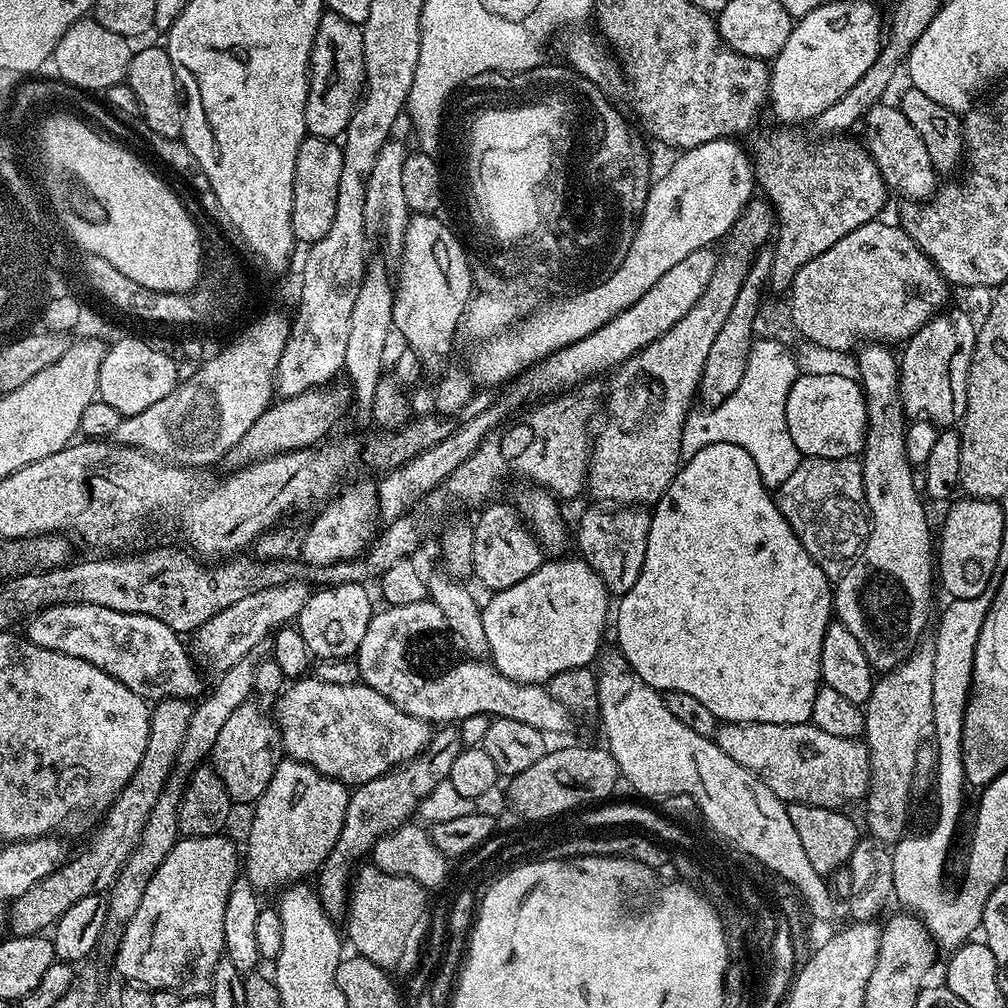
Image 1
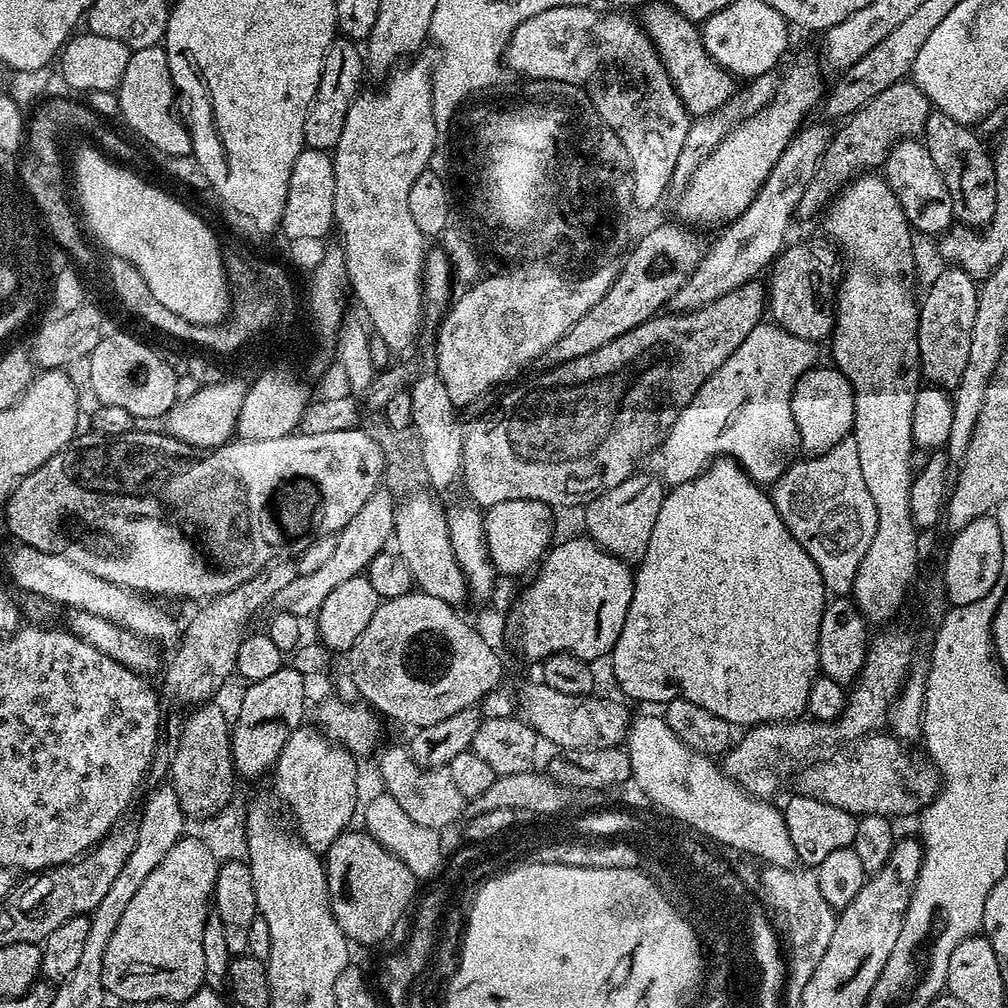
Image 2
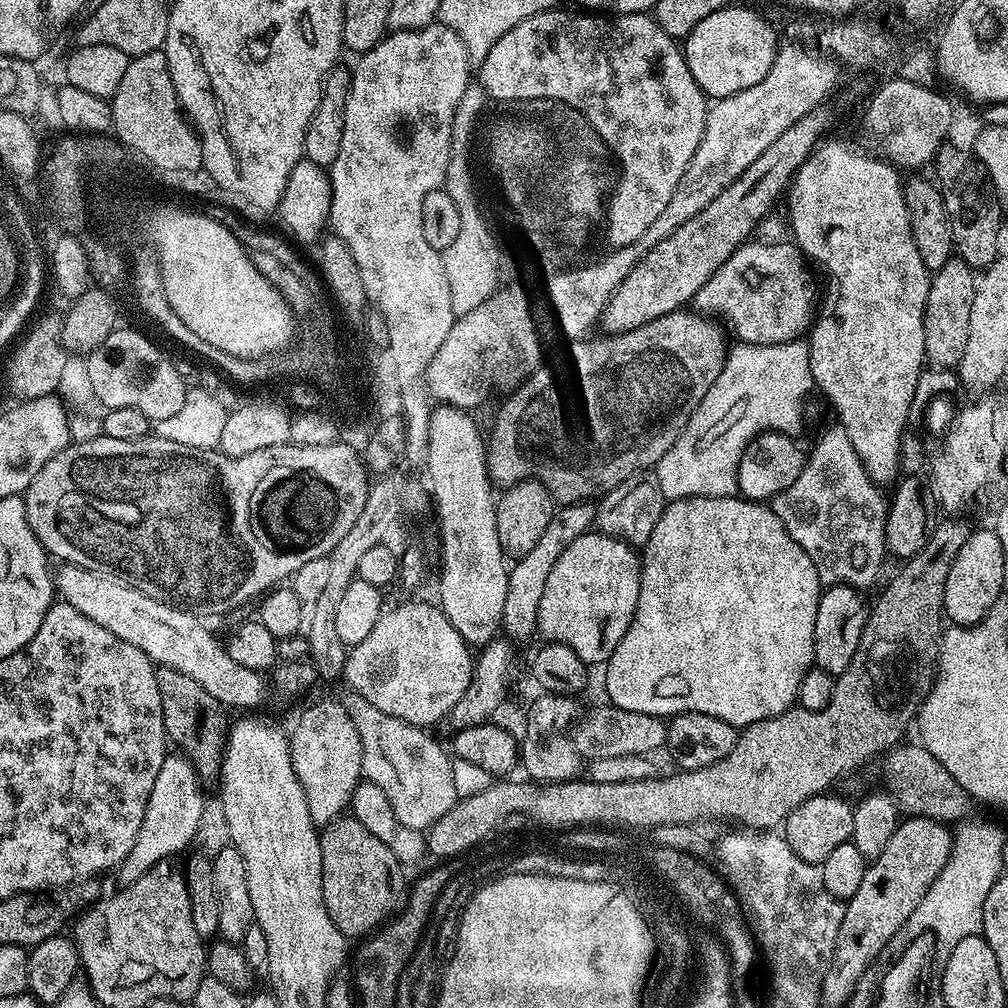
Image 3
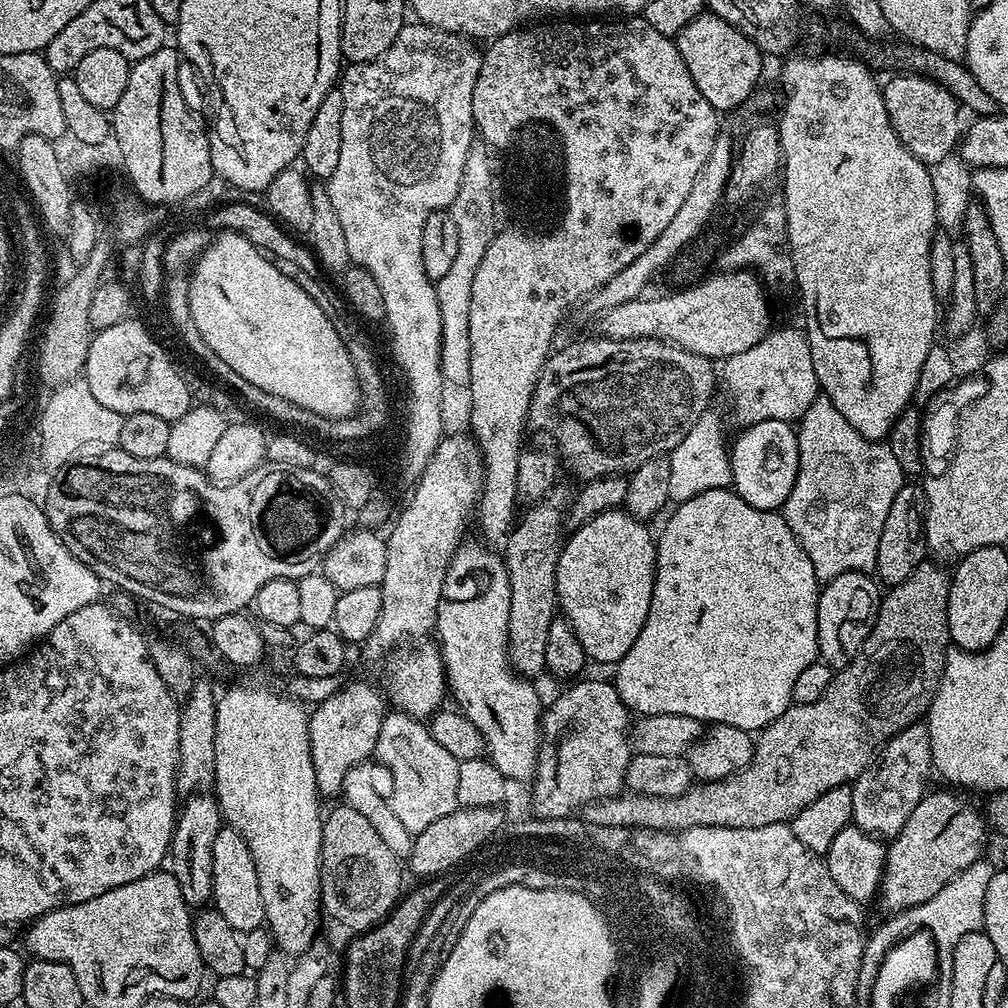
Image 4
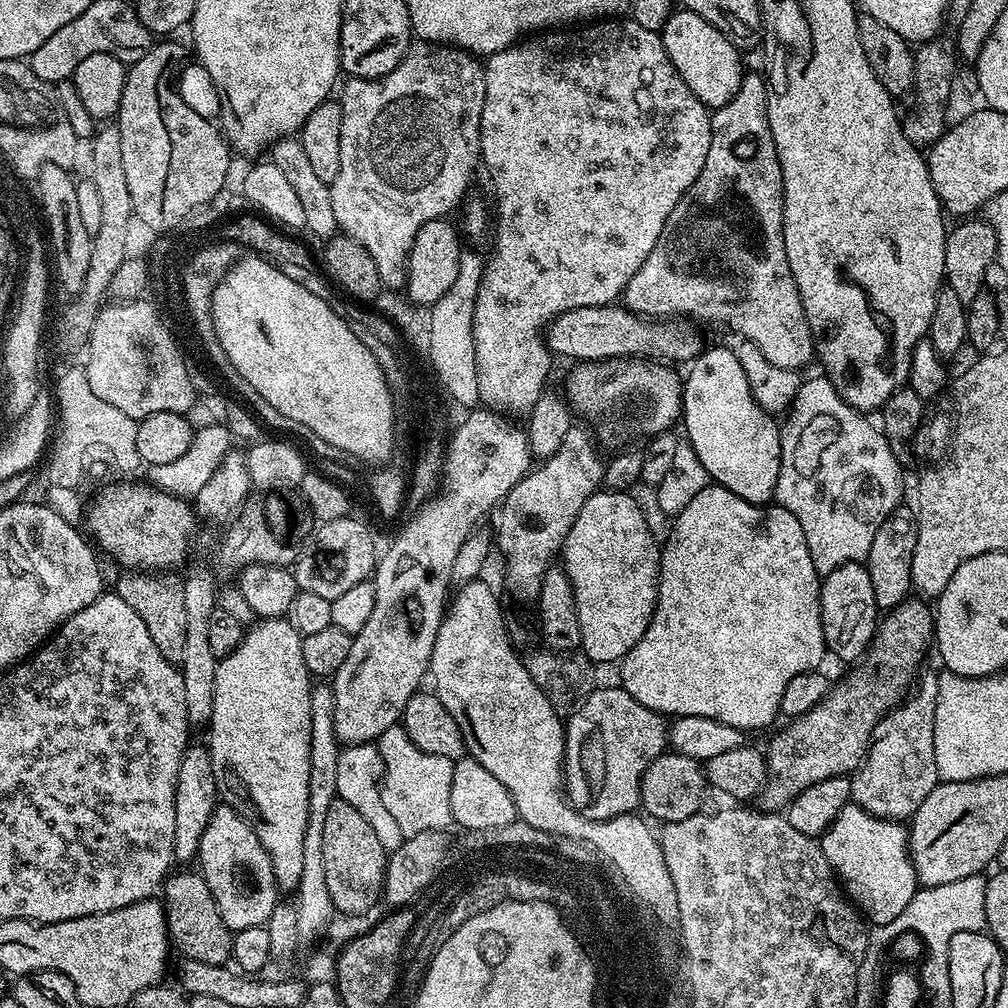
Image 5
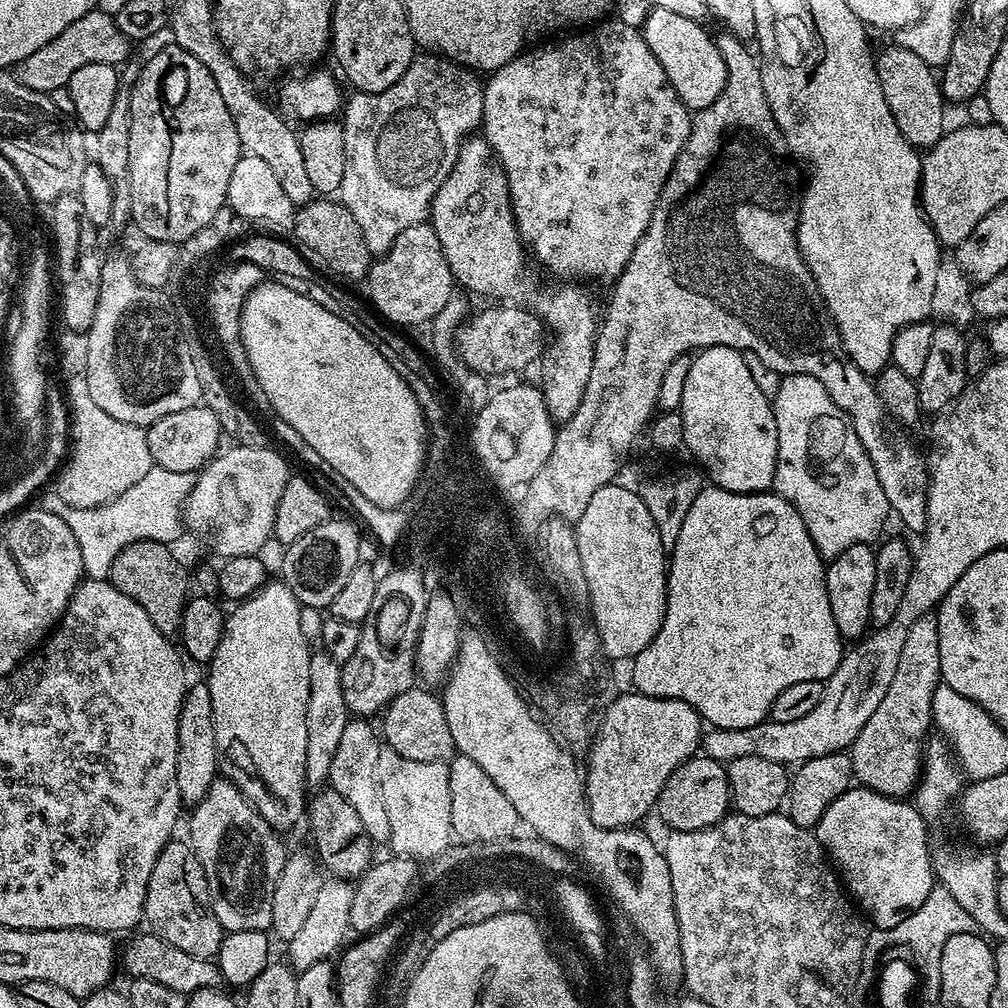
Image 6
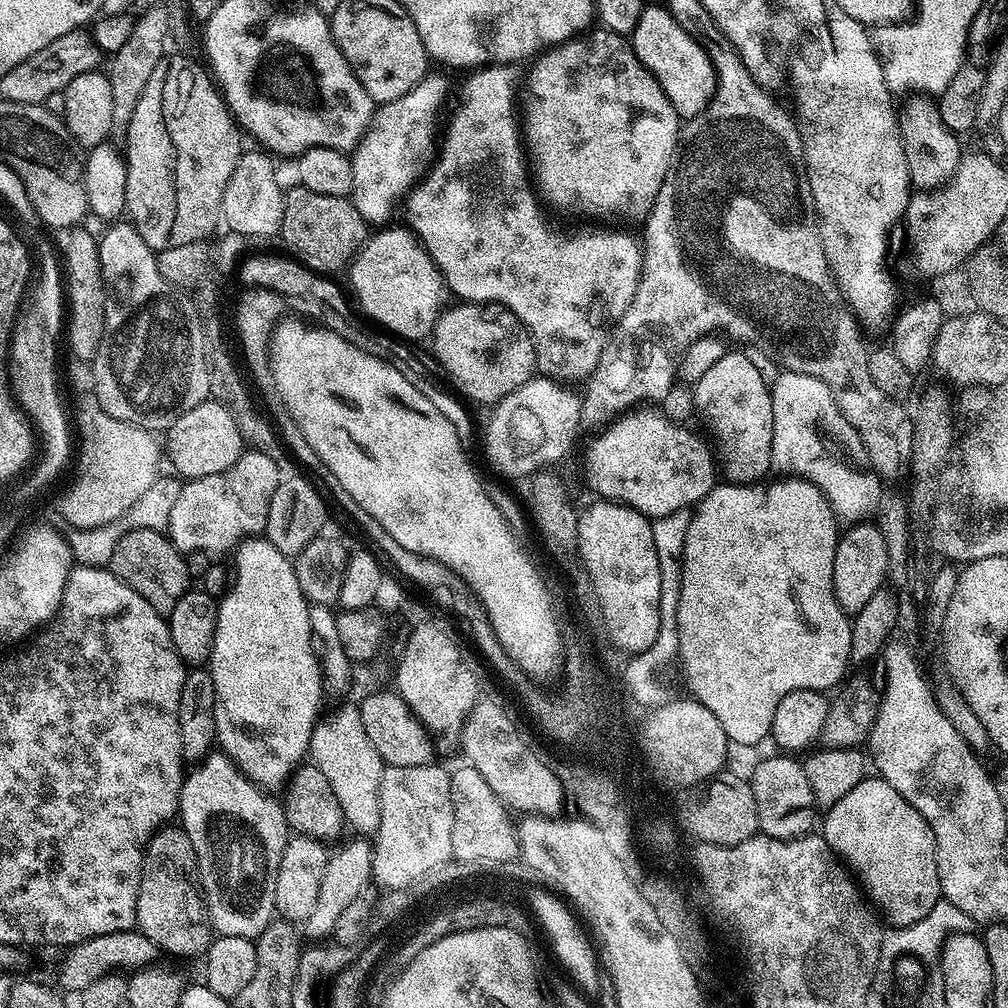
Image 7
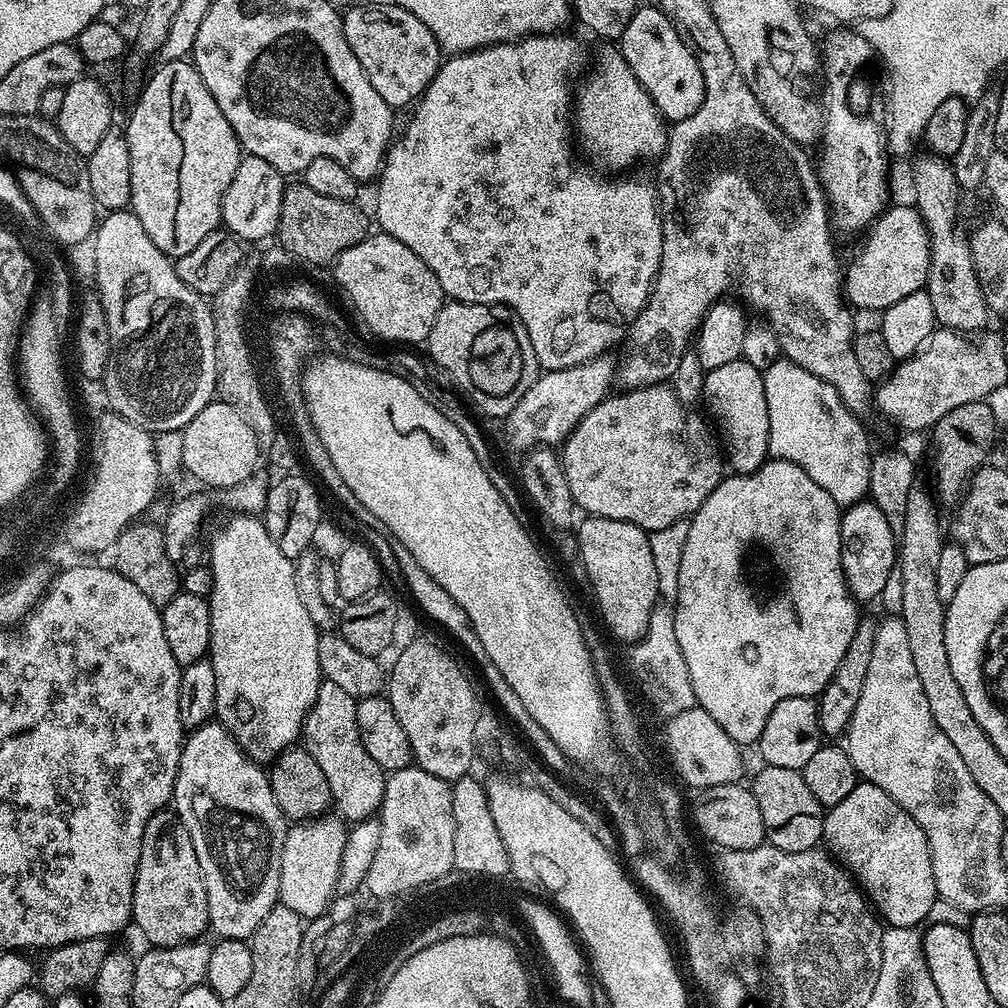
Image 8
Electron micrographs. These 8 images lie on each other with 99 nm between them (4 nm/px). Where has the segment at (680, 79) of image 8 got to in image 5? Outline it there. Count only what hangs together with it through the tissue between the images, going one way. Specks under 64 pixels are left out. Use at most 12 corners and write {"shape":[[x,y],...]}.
{"shape":[[673,11],[662,35],[674,70],[709,110],[746,75],[706,18]]}

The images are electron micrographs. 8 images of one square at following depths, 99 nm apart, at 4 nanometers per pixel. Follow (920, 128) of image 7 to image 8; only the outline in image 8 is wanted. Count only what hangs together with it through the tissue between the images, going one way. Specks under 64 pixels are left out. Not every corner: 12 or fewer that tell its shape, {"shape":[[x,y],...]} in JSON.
{"shape":[[918,157],[914,207],[930,238],[926,285],[937,325],[976,334],[990,313],[956,179]]}

